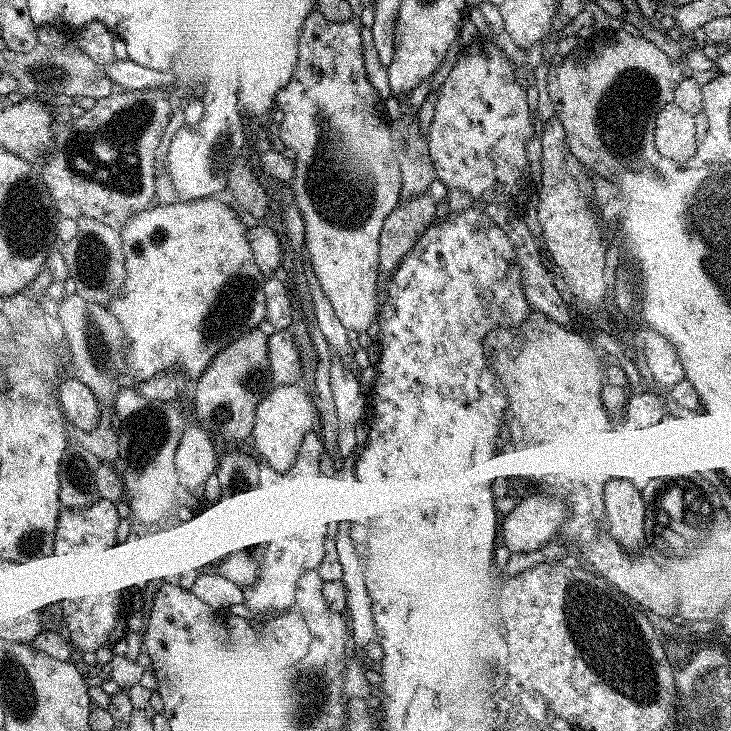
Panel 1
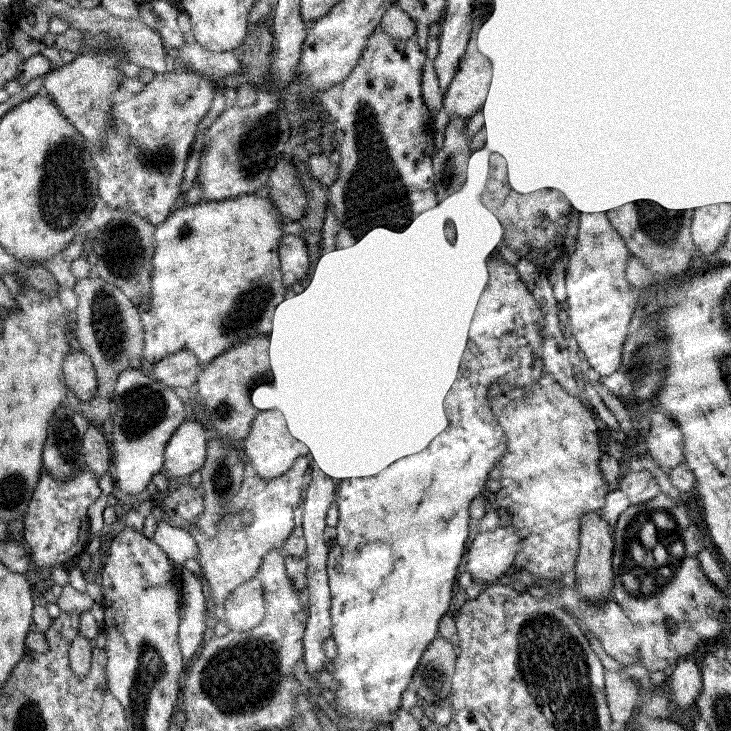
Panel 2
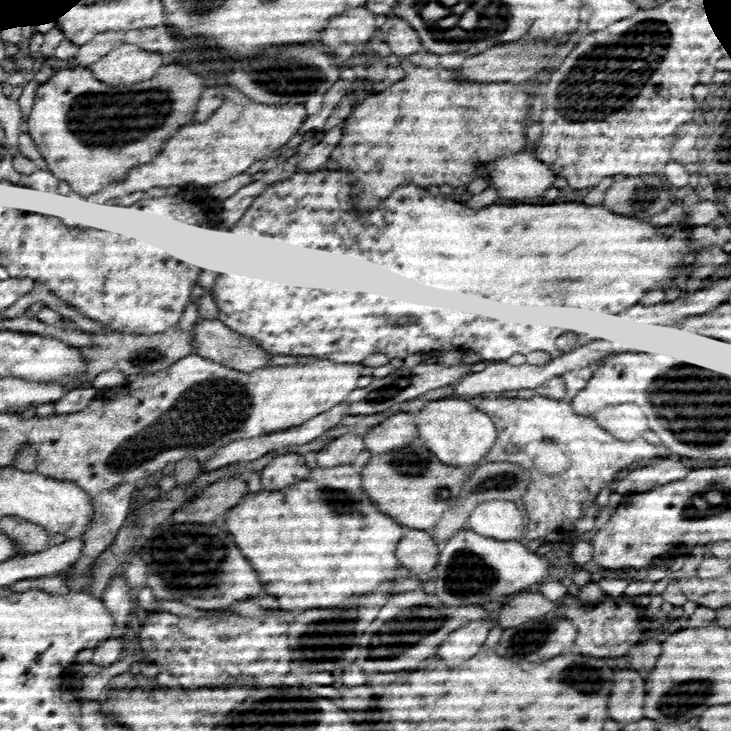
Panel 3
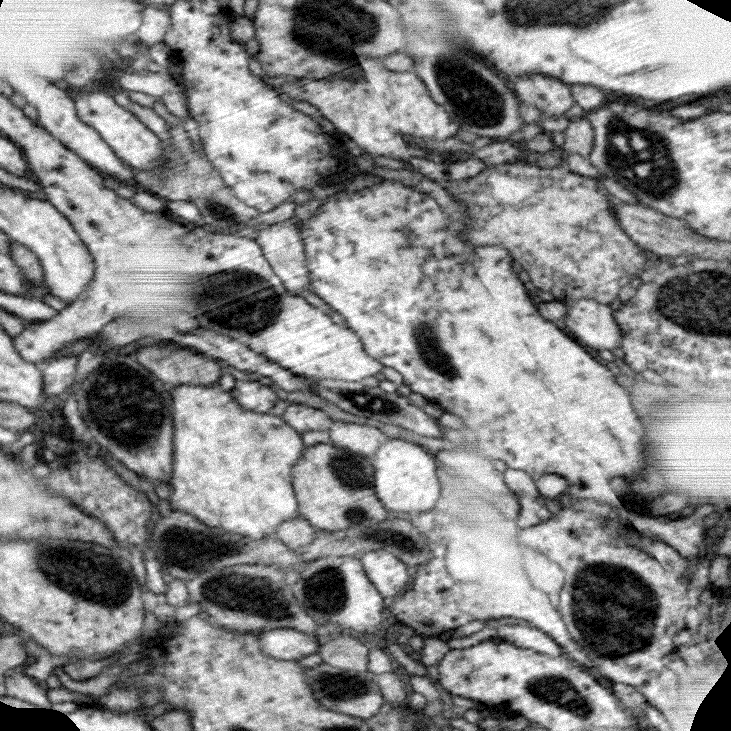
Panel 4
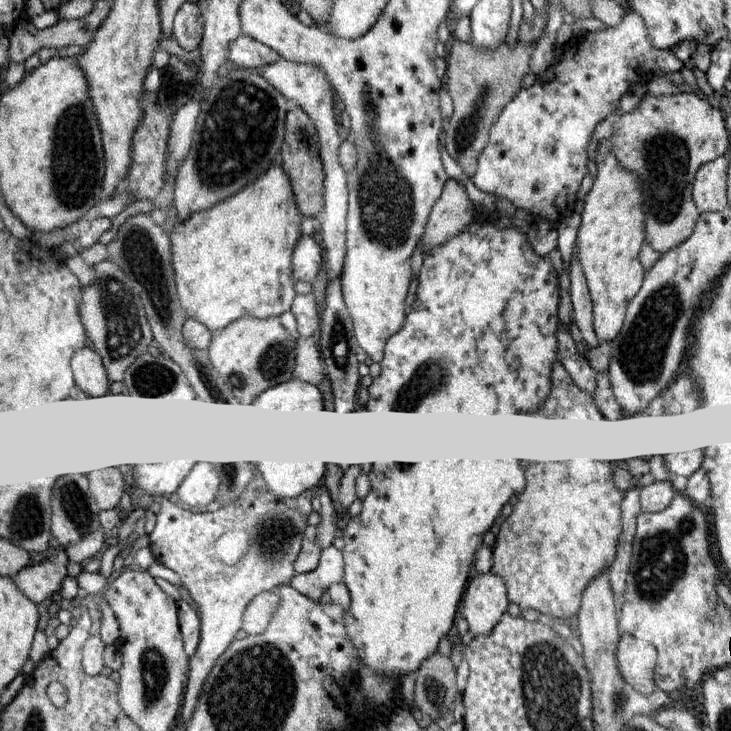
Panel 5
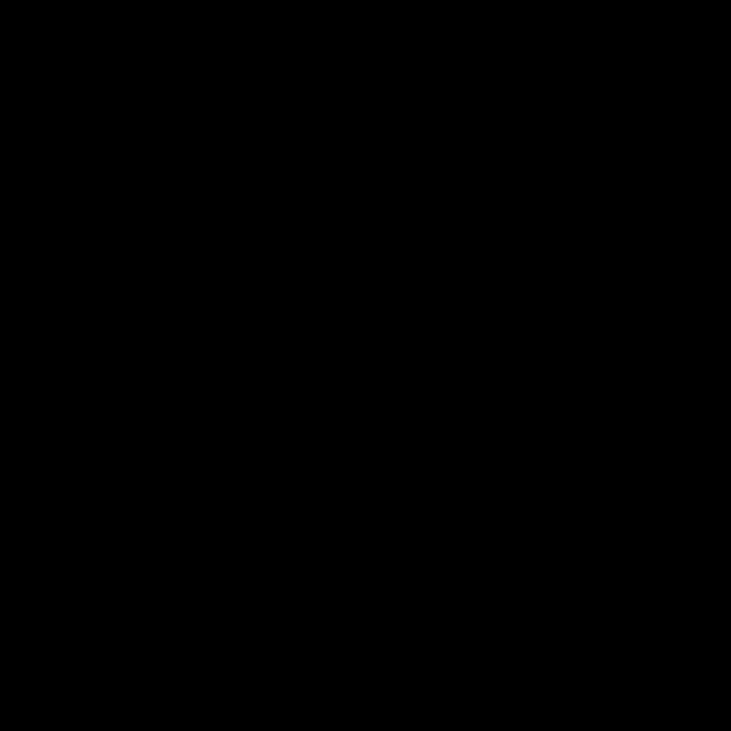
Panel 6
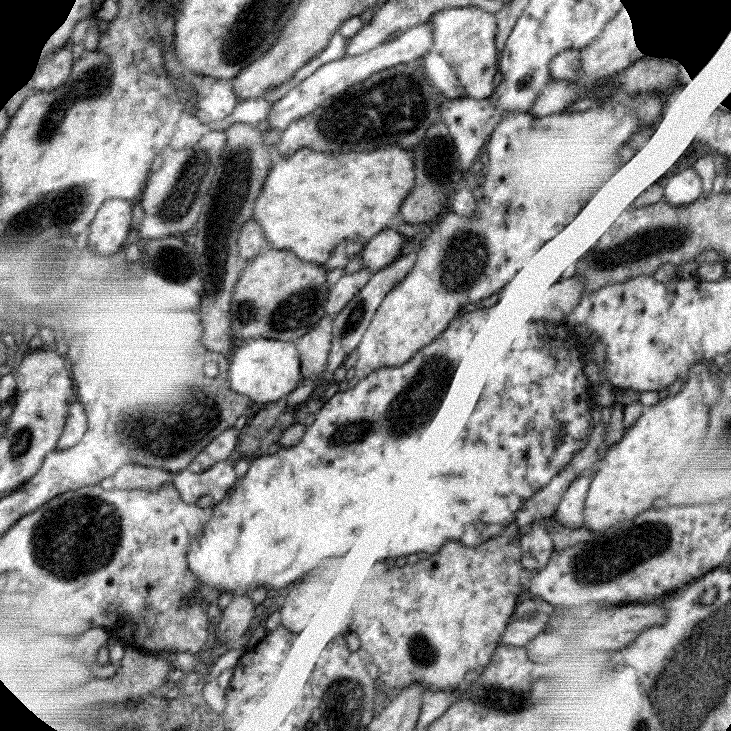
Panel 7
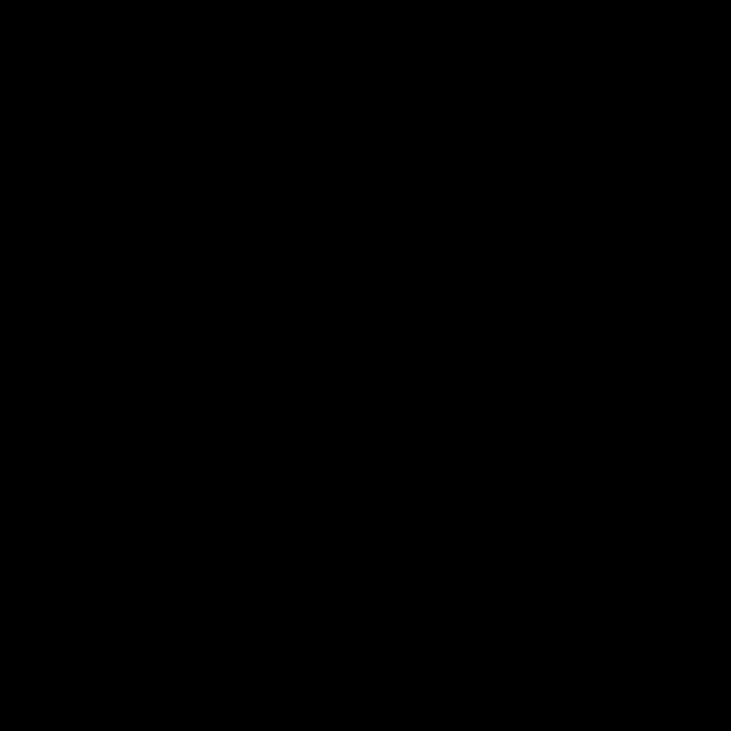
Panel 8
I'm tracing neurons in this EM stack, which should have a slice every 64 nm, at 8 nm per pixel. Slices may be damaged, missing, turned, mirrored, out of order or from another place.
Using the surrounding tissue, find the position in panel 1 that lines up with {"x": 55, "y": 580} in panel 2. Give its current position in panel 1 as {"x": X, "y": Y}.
{"x": 104, "y": 657}

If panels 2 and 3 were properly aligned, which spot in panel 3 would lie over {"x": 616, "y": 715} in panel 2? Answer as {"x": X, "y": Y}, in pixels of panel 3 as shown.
{"x": 630, "y": 6}

